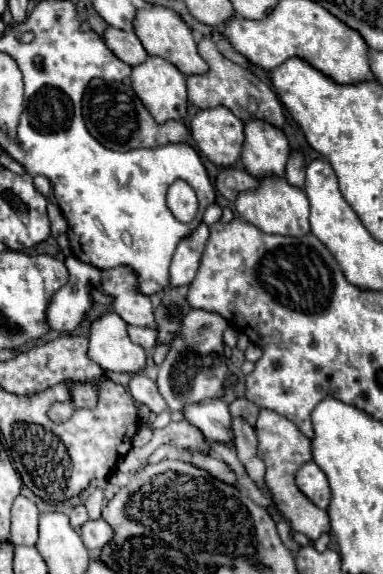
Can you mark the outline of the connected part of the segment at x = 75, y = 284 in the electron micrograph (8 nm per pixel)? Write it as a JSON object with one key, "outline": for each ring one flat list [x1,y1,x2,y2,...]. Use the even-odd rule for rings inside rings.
{"outline":[[73,255,65,259,72,259,72,262,66,262,70,268,70,280,66,286,54,292,46,308,46,322,50,330,56,332,72,332,82,322,92,304,90,288,92,284,100,284,100,270,96,266,88,266]]}

